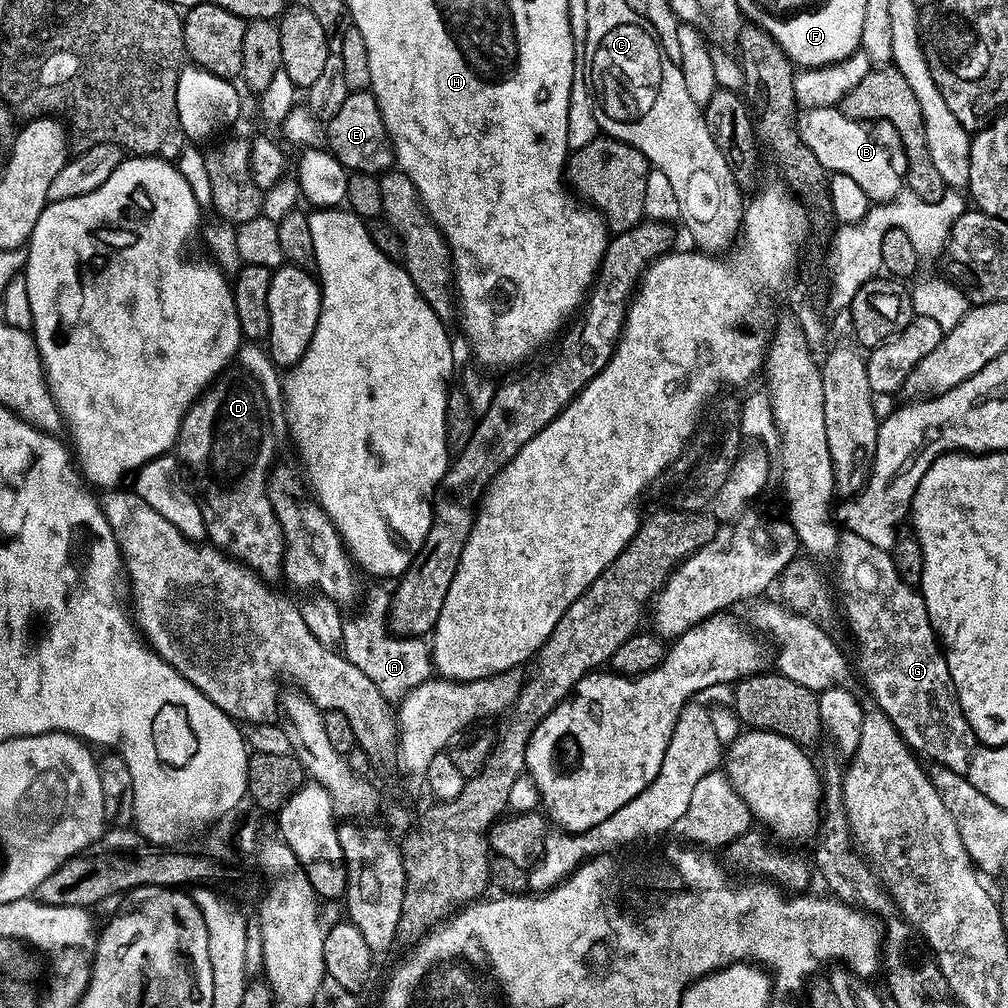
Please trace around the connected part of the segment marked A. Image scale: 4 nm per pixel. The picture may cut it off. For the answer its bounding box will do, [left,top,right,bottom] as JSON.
[342,586,434,700]

